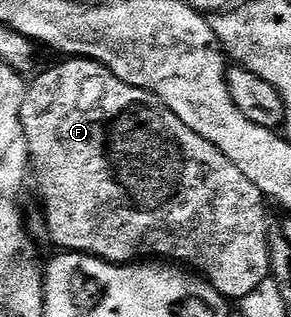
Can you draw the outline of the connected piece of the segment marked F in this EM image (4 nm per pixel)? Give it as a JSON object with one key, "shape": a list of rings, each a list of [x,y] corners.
{"shape":[[[66,57],[58,62],[62,63],[48,68],[43,75],[35,74],[29,80],[24,105],[20,109],[24,137],[30,150],[30,166],[33,174],[38,174],[38,183],[42,186],[42,199],[46,202],[46,227],[50,230],[51,241],[58,249],[66,253],[94,255],[98,259],[119,265],[146,261],[151,257],[157,257],[162,261],[177,261],[182,265],[194,263],[193,270],[207,283],[211,283],[228,301],[244,299],[261,282],[269,280],[271,276],[266,244],[267,204],[260,189],[256,189],[256,185],[252,185],[252,181],[248,181],[248,177],[244,177],[244,173],[240,173],[240,169],[236,169],[236,165],[232,165],[232,161],[228,161],[228,157],[224,157],[224,153],[220,153],[220,149],[212,145],[212,141],[204,141],[200,133],[192,133],[192,129],[188,129],[188,125],[184,125],[184,121],[180,121],[180,117],[172,113],[172,109],[164,106],[149,91],[136,89],[120,81],[120,77],[113,75],[105,65],[95,63],[92,59]]]}

